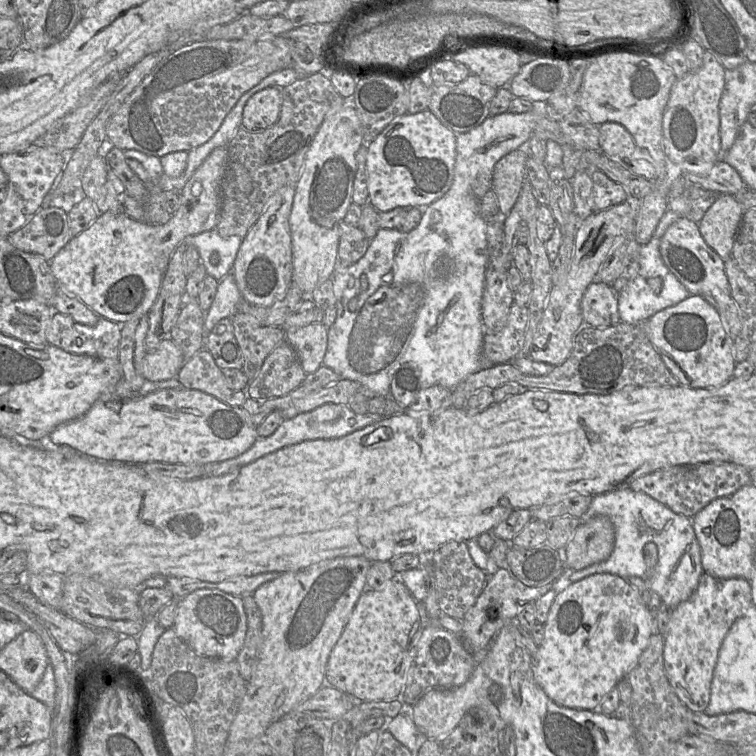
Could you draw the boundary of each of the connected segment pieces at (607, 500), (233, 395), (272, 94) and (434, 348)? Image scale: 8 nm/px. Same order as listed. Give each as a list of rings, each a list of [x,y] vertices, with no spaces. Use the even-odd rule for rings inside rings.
[[[629,486],[593,496],[588,510],[580,519],[582,522],[587,522],[598,515],[607,516],[614,525],[615,545],[612,554],[607,560],[579,571],[569,571],[565,568],[563,574],[555,581],[559,589],[593,574],[610,573],[626,579],[633,576],[642,578],[650,590],[661,597],[662,602],[674,608],[691,597],[704,573],[701,549],[694,532],[692,518],[673,512],[648,494],[633,491]]]
[[[206,348],[184,362],[177,378],[181,387],[203,391],[231,406],[242,406],[248,397],[246,391],[236,391],[227,385],[223,371]]]
[[[266,87],[246,102],[241,127],[250,132],[265,130],[274,125],[281,110],[281,89],[278,87]]]
[[[533,102],[533,108],[531,111],[525,112],[525,113],[511,113],[511,112],[505,112],[498,115],[488,116],[480,125],[477,127],[471,129],[468,132],[460,133],[456,135],[456,160],[455,160],[455,166],[454,166],[454,176],[452,184],[449,188],[449,190],[439,199],[431,203],[429,206],[425,207],[422,212],[421,221],[418,224],[418,226],[413,229],[412,231],[408,233],[402,233],[398,231],[397,229],[379,229],[376,236],[371,240],[368,250],[366,251],[365,255],[359,259],[356,263],[350,265],[347,268],[337,268],[336,263],[336,269],[331,277],[333,282],[333,289],[334,294],[336,298],[336,309],[337,309],[337,317],[335,322],[328,328],[327,335],[328,335],[328,343],[327,343],[327,350],[324,356],[323,364],[327,366],[328,368],[335,371],[337,374],[341,376],[342,379],[349,379],[356,382],[359,382],[366,390],[369,392],[382,397],[388,397],[390,396],[390,385],[391,385],[391,379],[397,368],[406,362],[414,362],[419,370],[420,370],[420,376],[421,376],[421,388],[428,388],[433,385],[441,385],[445,388],[448,388],[451,392],[452,390],[463,380],[465,380],[469,375],[476,373],[480,370],[490,368],[494,366],[493,363],[489,362],[483,355],[483,339],[485,335],[485,328],[482,321],[482,298],[483,298],[483,292],[485,287],[485,274],[486,269],[488,265],[488,244],[486,239],[486,227],[487,227],[487,220],[485,220],[479,212],[479,199],[477,199],[474,194],[472,193],[472,182],[477,177],[479,173],[492,173],[494,166],[498,160],[500,160],[503,156],[506,154],[517,150],[519,148],[524,148],[527,145],[528,140],[530,139],[532,135],[532,129],[534,126],[534,123],[541,117],[547,117],[545,115],[545,102]]]

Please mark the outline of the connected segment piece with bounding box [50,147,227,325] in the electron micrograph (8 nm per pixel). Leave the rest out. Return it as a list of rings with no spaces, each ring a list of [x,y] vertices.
[[[218,147],[214,149],[209,156],[203,161],[203,163],[197,168],[192,177],[188,180],[186,185],[181,191],[181,204],[177,212],[167,221],[165,224],[150,224],[147,222],[140,222],[132,219],[124,212],[105,212],[99,215],[99,217],[82,233],[78,236],[73,237],[50,261],[51,272],[58,284],[58,287],[62,288],[64,291],[72,296],[78,298],[86,306],[88,306],[92,311],[94,311],[99,317],[108,319],[110,321],[117,322],[122,325],[132,319],[139,318],[144,314],[147,314],[155,303],[162,279],[168,267],[170,258],[182,242],[188,241],[189,239],[197,234],[205,231],[214,230],[218,223],[219,212],[221,208],[221,193],[220,193],[220,183],[222,175],[225,169],[225,163],[227,159],[227,148]]]

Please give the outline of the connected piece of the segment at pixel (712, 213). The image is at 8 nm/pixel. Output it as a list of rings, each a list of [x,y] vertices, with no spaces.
[[[715,195],[713,204],[698,223],[702,238],[723,261],[732,255],[743,212],[734,196]]]

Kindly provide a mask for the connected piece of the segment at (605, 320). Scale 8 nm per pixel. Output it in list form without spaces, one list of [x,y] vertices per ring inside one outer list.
[[[601,281],[589,284],[581,300],[583,320],[596,328],[619,323],[618,294],[611,284]]]

